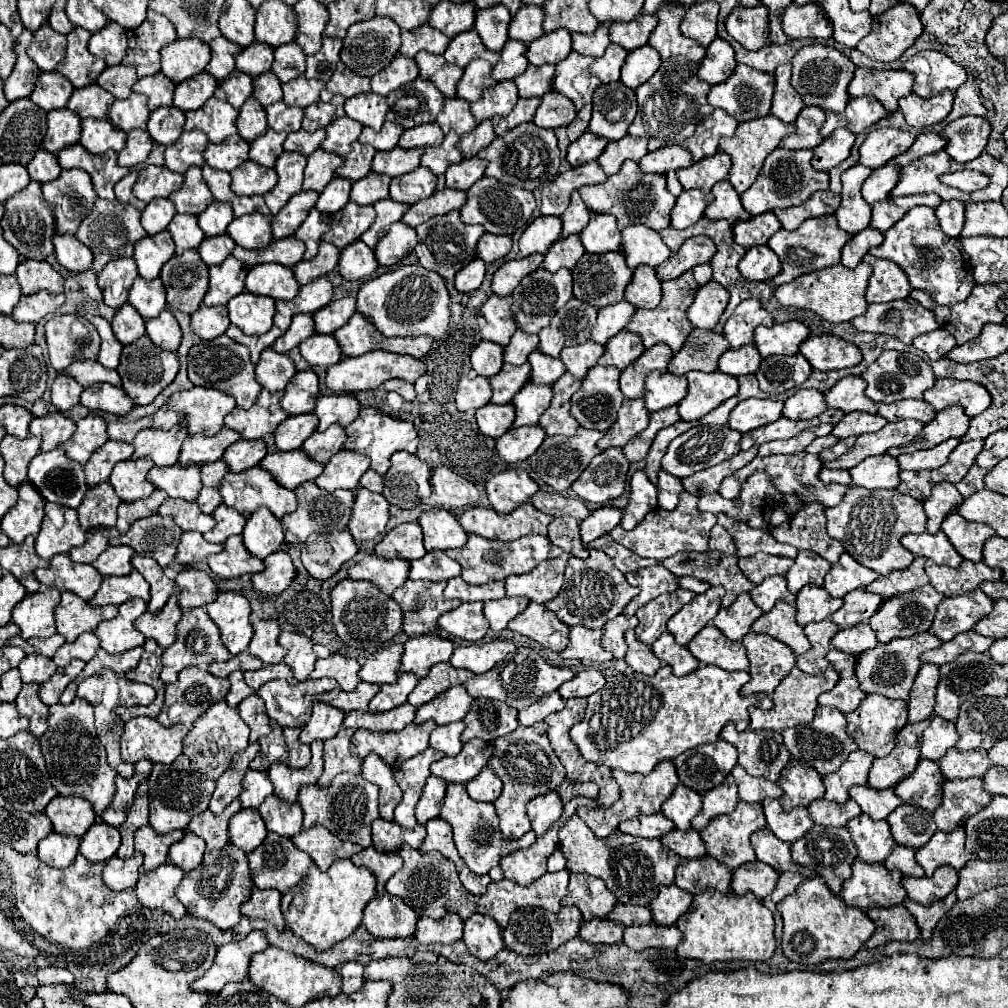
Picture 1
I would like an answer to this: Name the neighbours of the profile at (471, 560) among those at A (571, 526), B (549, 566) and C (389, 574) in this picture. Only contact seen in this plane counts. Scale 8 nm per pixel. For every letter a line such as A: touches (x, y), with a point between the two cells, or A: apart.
A: touches (554, 543)
B: touches (534, 567)
C: apart

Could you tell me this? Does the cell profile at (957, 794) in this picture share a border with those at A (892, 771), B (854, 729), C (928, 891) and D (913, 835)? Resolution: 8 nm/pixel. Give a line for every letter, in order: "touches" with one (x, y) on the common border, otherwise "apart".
A: apart
B: apart
C: apart
D: touches (934, 821)

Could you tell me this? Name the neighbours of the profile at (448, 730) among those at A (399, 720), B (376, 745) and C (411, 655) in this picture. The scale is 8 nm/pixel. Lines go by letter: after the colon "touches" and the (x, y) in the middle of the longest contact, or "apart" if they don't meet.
A: apart
B: touches (429, 735)
C: apart

